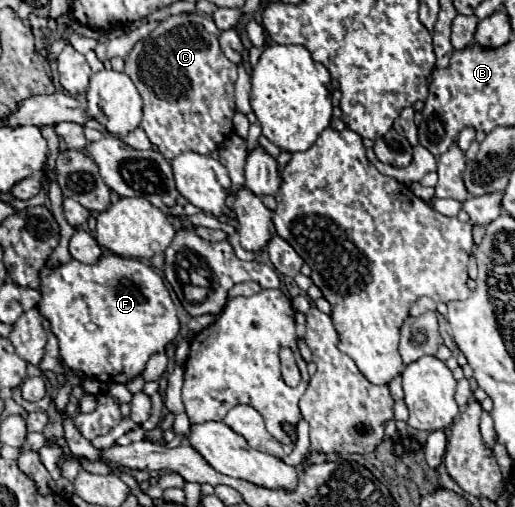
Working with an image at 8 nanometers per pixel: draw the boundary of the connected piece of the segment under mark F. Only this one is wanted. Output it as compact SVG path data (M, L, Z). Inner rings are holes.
M105 254L97 264L81 264L71 260L57 270L43 268L39 292L41 302L37 308L49 320L51 330L59 340L59 350L65 364L85 372L87 378L95 378L105 384L127 384L135 376L143 374L147 360L157 352L165 352L167 344L171 344L179 334L175 304L161 276L135 258Z

